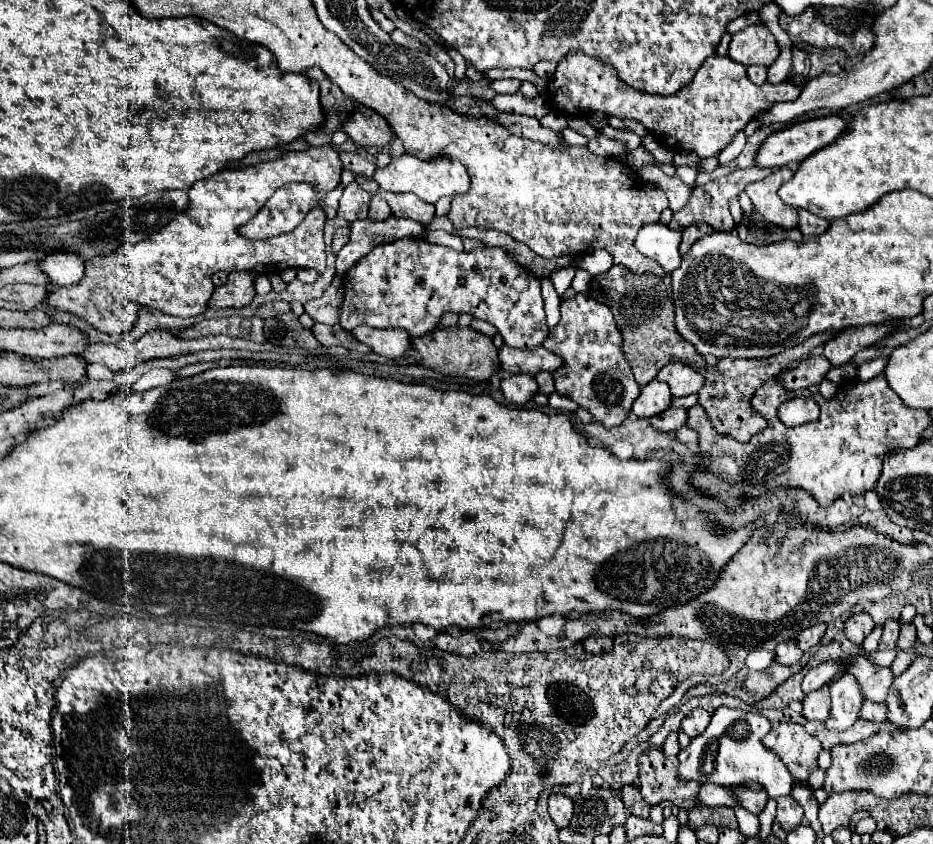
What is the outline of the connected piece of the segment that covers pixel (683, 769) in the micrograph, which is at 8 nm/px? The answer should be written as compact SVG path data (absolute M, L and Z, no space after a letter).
M717 708L707 730L691 740L691 744L679 752L679 774L685 780L697 780L701 784L715 782L719 786L729 784L745 784L759 782L769 798L779 798L791 794L799 778L795 778L783 760L771 752L761 740L769 734L771 722L753 712L733 710L733 708Z

